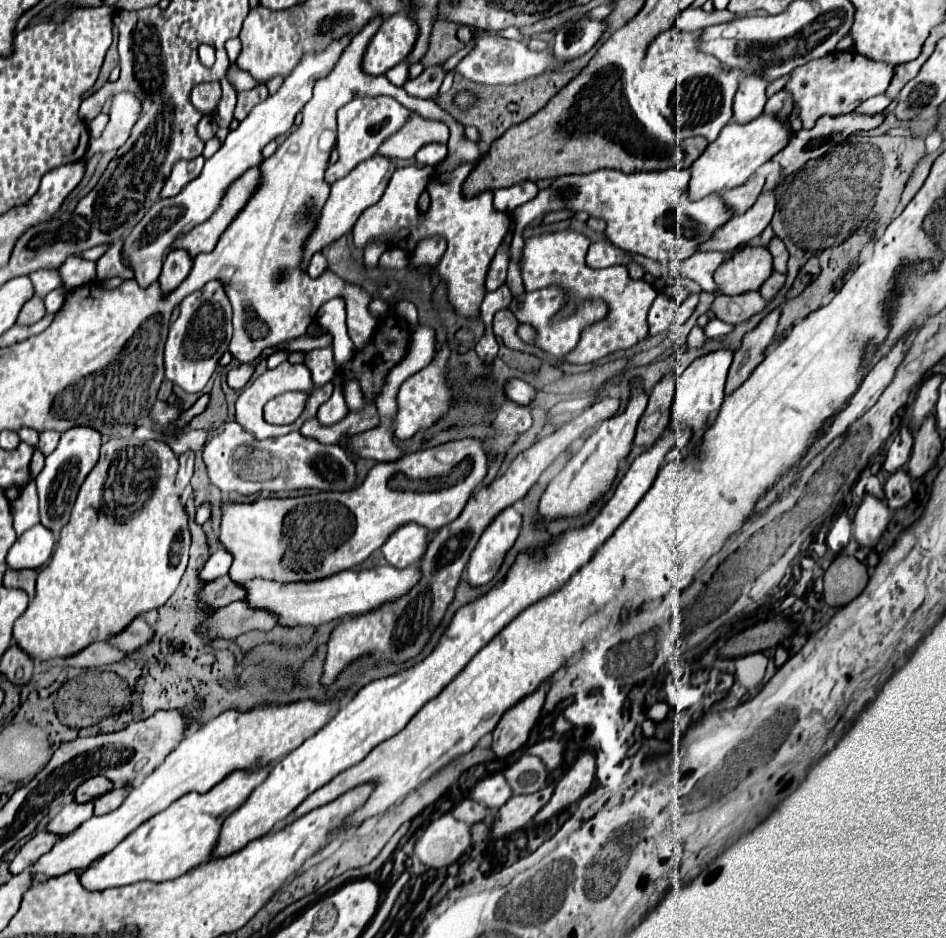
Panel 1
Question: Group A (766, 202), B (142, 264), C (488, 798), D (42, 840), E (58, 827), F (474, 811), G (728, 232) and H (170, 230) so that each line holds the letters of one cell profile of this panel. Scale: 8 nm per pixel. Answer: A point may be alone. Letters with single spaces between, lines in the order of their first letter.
A G
B H
C
D
E
F

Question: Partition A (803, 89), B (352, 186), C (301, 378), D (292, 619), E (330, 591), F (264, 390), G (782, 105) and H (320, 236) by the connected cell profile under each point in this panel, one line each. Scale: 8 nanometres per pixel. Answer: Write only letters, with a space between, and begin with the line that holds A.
A
B H
C F
D E
G

